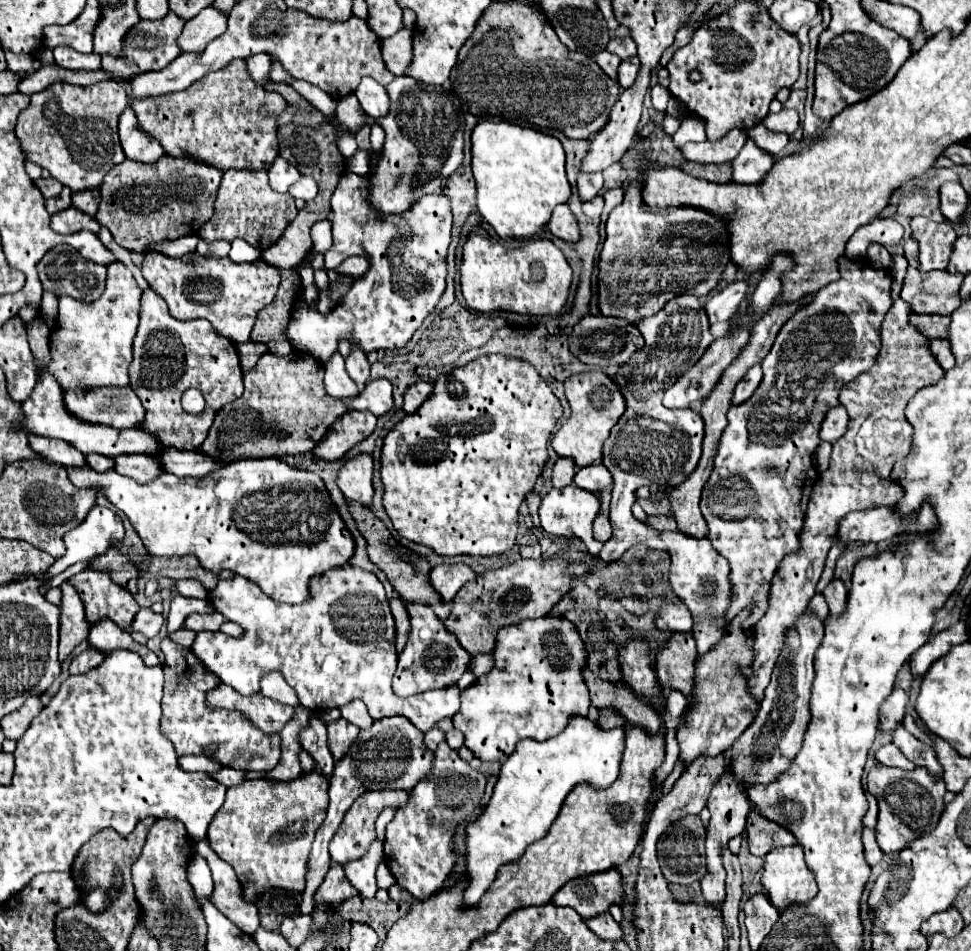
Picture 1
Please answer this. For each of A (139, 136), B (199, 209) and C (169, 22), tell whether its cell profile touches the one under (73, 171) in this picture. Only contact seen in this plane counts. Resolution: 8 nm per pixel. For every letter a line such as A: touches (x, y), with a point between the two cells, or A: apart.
A: touches (118, 132)
B: touches (110, 170)
C: touches (116, 79)

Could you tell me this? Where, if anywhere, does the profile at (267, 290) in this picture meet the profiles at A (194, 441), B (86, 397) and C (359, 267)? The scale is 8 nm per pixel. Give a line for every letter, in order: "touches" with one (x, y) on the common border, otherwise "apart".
A: touches (190, 319)
B: apart
C: apart

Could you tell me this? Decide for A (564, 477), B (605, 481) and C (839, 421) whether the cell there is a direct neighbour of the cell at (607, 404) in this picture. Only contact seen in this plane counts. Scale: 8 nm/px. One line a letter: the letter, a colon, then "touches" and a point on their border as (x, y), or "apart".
A: touches (571, 460)
B: touches (589, 464)
C: apart

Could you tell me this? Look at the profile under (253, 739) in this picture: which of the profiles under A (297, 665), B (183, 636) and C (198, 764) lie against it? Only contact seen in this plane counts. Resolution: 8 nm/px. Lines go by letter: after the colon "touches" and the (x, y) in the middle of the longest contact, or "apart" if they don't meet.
A: touches (205, 666)
B: touches (177, 643)
C: touches (205, 756)

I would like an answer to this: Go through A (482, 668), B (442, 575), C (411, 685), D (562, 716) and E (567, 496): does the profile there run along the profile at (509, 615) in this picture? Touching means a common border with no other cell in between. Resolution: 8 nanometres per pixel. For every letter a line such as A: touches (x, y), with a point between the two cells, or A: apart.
A: touches (482, 653)
B: touches (463, 585)
C: touches (456, 639)
D: touches (514, 624)
E: touches (588, 551)

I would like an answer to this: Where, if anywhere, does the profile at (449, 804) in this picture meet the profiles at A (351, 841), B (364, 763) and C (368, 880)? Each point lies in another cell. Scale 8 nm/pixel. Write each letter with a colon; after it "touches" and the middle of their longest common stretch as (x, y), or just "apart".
A: touches (407, 800)
B: touches (427, 773)
C: touches (383, 852)

